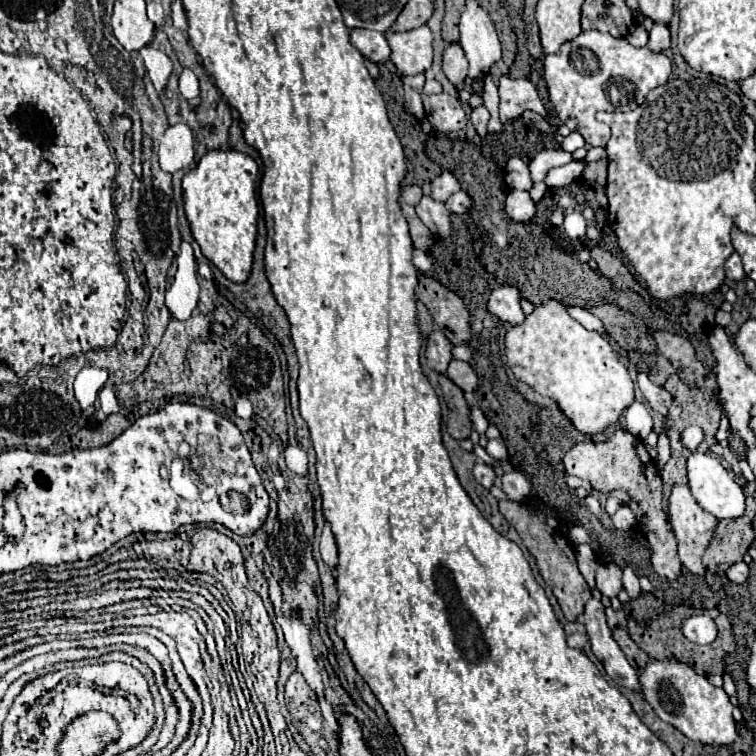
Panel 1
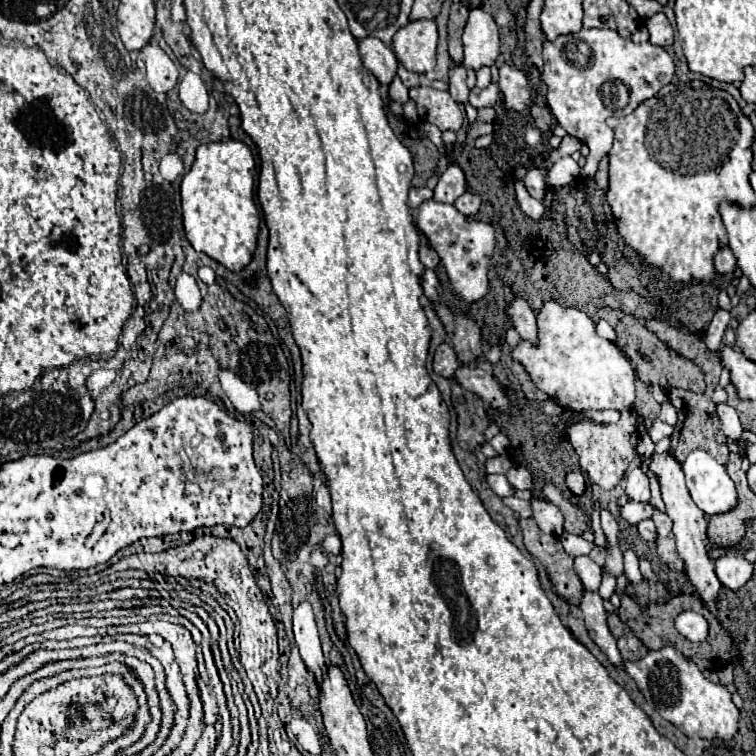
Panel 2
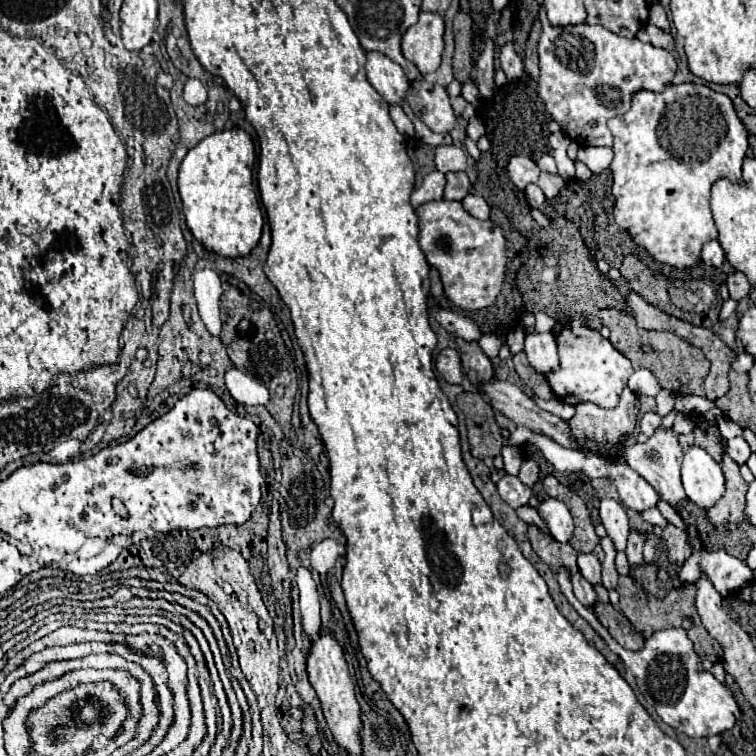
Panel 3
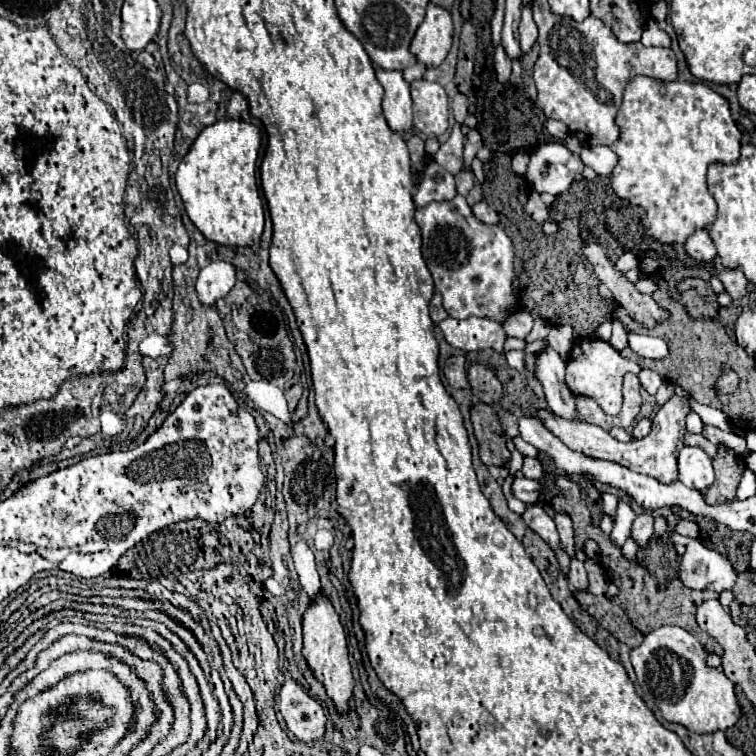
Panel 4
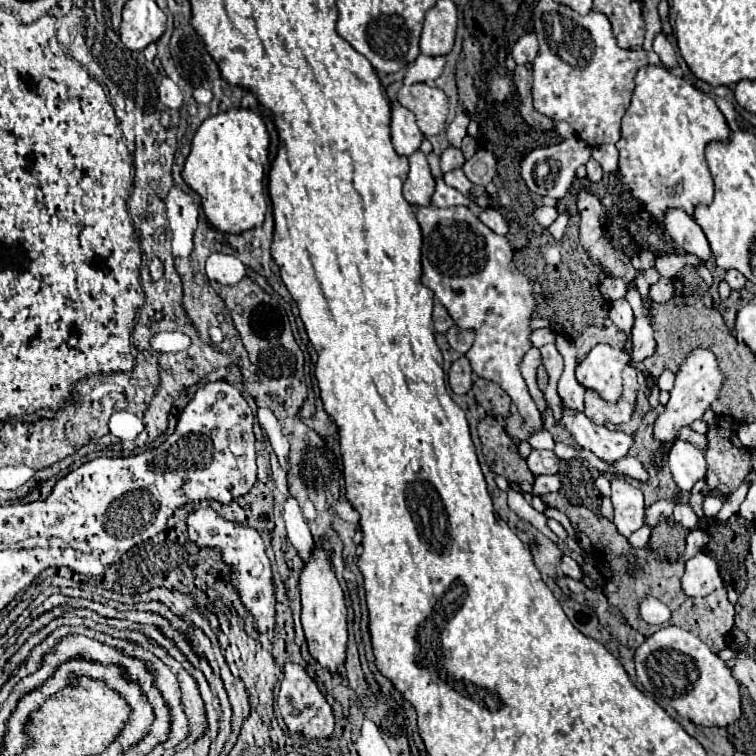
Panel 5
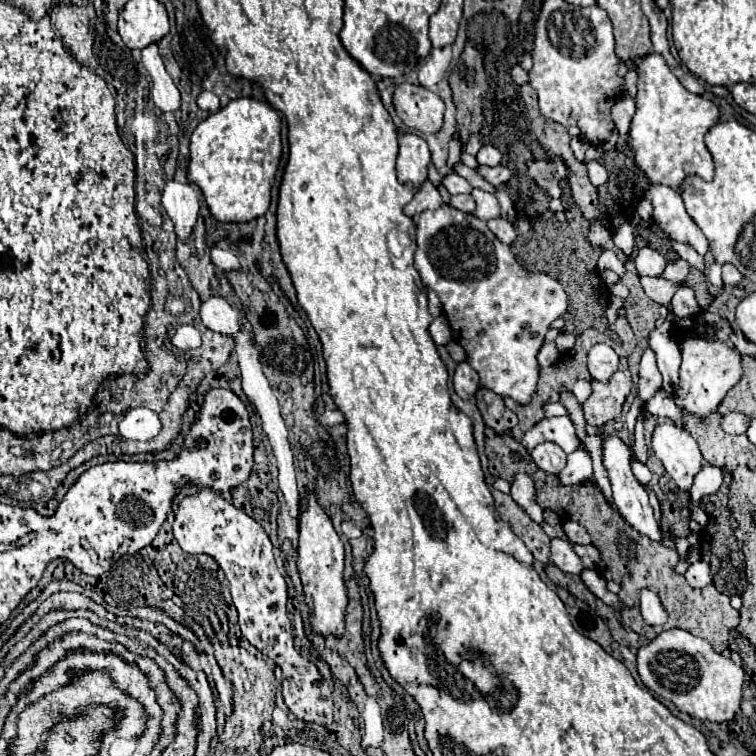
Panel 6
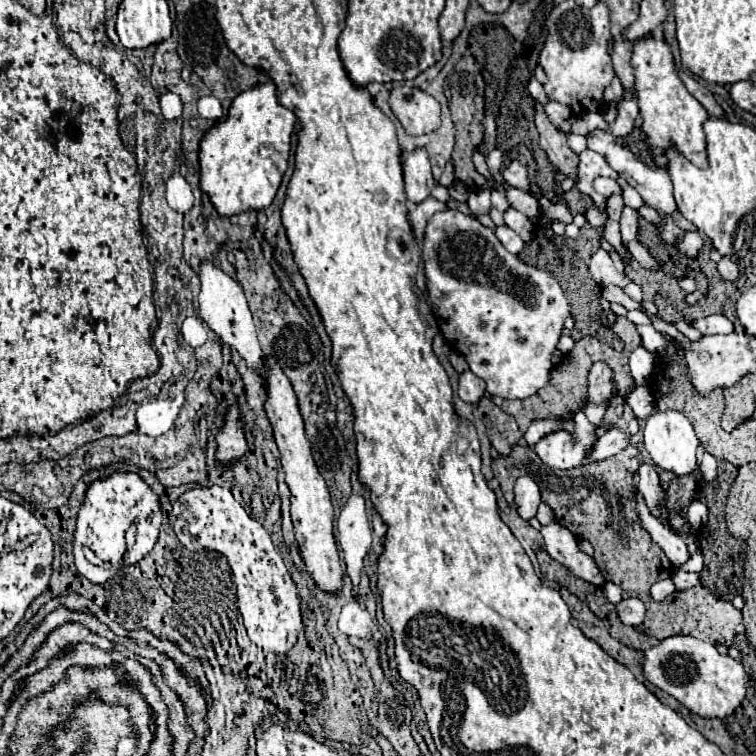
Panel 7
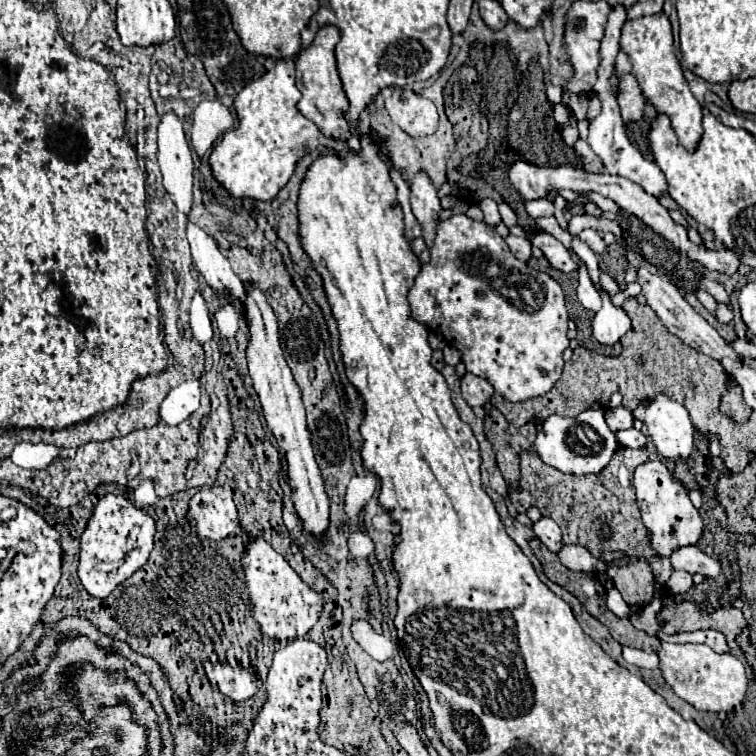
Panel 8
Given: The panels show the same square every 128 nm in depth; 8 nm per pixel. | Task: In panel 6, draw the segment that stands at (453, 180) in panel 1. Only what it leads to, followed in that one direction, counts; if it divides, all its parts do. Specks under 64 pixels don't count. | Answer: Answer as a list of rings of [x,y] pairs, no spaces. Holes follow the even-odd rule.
[[[480,166],[478,168],[478,174],[482,174],[492,186],[498,186],[498,184],[504,184],[512,178],[512,170],[506,168],[506,166],[494,166],[494,168],[486,168],[486,166]]]

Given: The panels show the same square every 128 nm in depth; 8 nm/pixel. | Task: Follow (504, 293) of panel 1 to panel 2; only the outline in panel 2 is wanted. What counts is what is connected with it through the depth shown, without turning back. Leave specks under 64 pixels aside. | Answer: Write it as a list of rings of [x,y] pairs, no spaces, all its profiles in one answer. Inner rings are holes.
[[[516,298],[510,308],[506,310],[506,314],[510,316],[514,328],[518,330],[522,340],[528,340],[530,344],[538,346],[538,328],[536,328],[536,314],[532,312],[532,308],[528,306],[526,300]]]

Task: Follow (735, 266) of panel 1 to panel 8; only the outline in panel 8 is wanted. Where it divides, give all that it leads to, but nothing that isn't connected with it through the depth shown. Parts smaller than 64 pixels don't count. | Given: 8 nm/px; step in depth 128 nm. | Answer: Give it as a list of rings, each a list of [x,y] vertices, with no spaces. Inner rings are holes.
[[[614,6],[610,16],[608,16],[608,24],[606,24],[606,34],[602,38],[602,44],[600,44],[600,66],[598,66],[598,80],[592,88],[592,92],[598,96],[598,100],[602,102],[602,112],[600,116],[590,124],[590,134],[588,134],[588,144],[590,148],[596,152],[596,156],[602,160],[604,168],[610,172],[610,174],[616,174],[616,176],[624,176],[632,182],[636,182],[638,186],[642,186],[648,194],[652,196],[660,196],[664,194],[664,174],[660,174],[660,168],[656,166],[656,162],[650,162],[646,160],[628,140],[626,136],[626,126],[620,118],[620,110],[618,110],[618,102],[616,102],[616,96],[612,92],[612,86],[610,86],[610,78],[614,74],[614,60],[620,52],[620,28],[626,20],[626,12],[628,8],[626,6]]]

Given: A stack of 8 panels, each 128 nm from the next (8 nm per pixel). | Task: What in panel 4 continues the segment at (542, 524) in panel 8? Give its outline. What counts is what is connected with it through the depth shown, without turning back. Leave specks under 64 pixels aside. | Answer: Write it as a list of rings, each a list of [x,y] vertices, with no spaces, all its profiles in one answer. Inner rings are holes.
[[[576,556],[570,560],[568,582],[570,582],[570,588],[572,588],[572,590],[586,590],[586,588],[588,588],[588,578],[586,578],[584,564],[582,564]]]

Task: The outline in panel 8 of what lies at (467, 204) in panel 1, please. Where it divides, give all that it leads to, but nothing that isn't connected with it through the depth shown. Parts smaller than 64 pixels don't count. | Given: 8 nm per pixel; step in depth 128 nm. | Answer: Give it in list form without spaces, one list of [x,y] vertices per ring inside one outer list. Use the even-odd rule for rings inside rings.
[[[508,236],[506,238],[506,244],[510,246],[510,250],[512,250],[512,254],[518,258],[518,260],[522,260],[522,262],[528,262],[530,258],[532,258],[532,246],[530,246],[530,242],[526,240],[526,238],[518,238],[518,236]]]

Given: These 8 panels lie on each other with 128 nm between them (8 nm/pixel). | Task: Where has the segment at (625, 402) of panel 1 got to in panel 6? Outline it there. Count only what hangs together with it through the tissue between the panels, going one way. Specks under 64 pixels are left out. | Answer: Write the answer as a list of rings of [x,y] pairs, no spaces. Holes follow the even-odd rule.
[[[596,344],[588,352],[588,370],[594,380],[606,382],[618,370],[618,356],[606,344]]]

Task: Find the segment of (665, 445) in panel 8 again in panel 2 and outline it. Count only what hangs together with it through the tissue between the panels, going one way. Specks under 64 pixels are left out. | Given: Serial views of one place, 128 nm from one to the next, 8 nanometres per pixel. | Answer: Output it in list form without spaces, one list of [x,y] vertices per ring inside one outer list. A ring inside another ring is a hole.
[[[694,450],[684,460],[686,486],[694,504],[706,512],[722,514],[736,506],[736,488],[726,468],[718,464],[708,452]],[[634,550],[624,552],[624,574],[632,584],[638,584],[642,580],[642,574],[638,568],[638,556]]]

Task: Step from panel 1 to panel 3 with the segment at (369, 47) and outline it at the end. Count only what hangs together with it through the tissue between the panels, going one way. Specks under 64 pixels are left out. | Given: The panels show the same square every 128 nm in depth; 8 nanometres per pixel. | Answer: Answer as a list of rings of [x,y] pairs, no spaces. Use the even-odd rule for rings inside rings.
[[[368,52],[366,72],[368,72],[370,84],[386,98],[388,104],[402,106],[410,80],[396,62],[392,62],[390,58],[386,58],[382,54]]]

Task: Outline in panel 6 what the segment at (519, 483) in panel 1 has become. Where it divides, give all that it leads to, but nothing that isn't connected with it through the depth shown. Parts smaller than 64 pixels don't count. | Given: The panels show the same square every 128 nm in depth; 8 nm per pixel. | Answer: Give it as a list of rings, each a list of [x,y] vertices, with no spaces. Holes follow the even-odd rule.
[[[542,442],[532,450],[532,460],[538,464],[538,468],[550,474],[560,474],[566,466],[566,452],[554,442]]]

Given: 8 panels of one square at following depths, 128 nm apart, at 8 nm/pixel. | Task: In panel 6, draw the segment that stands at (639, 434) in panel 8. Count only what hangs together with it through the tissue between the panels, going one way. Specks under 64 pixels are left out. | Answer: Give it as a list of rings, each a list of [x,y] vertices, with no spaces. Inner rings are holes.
[[[576,448],[572,454],[568,454],[566,468],[558,474],[560,484],[568,486],[572,482],[582,482],[592,476],[592,456],[586,448]]]

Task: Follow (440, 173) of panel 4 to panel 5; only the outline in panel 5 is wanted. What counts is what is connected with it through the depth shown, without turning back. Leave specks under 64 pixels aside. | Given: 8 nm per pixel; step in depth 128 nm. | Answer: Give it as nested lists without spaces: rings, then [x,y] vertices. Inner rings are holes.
[[[436,180],[436,192],[432,196],[432,204],[440,208],[450,208],[450,206],[470,206],[470,198],[454,190],[452,186],[444,184],[442,180]]]

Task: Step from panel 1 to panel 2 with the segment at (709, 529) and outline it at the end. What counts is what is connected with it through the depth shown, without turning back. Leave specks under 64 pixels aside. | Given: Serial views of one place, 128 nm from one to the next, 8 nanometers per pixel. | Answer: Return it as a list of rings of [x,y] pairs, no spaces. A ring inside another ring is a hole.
[[[668,450],[664,454],[654,454],[650,458],[644,458],[642,464],[640,464],[642,472],[648,476],[648,478],[658,478],[660,482],[660,490],[662,490],[662,500],[666,504],[666,514],[672,518],[674,522],[674,536],[676,536],[676,548],[678,548],[678,554],[682,556],[684,564],[686,564],[686,576],[690,578],[690,582],[694,584],[696,592],[698,592],[698,598],[704,602],[704,604],[710,604],[716,600],[718,592],[720,592],[720,582],[714,574],[714,566],[708,558],[708,552],[706,552],[706,542],[708,542],[708,536],[706,536],[706,526],[708,526],[708,518],[706,514],[692,502],[690,494],[688,494],[688,488],[684,484],[684,472],[682,472],[682,464],[676,460],[676,456]]]

